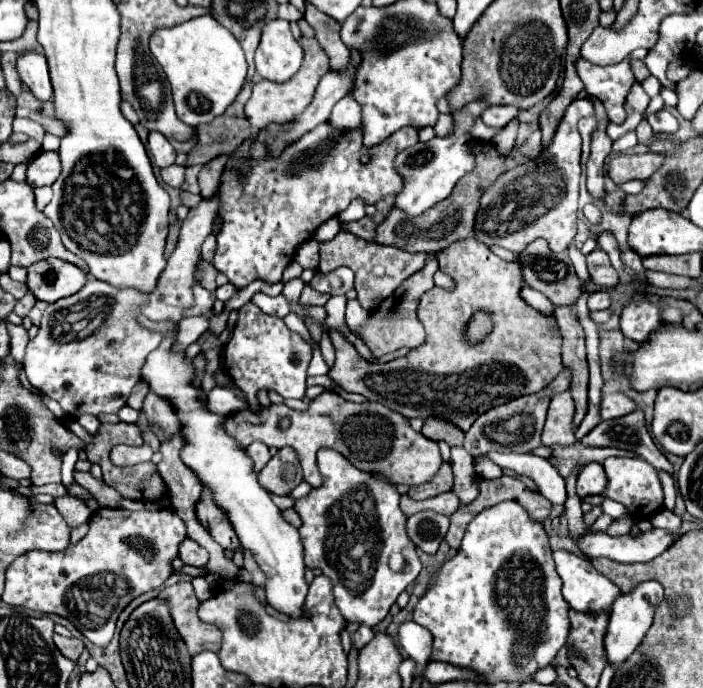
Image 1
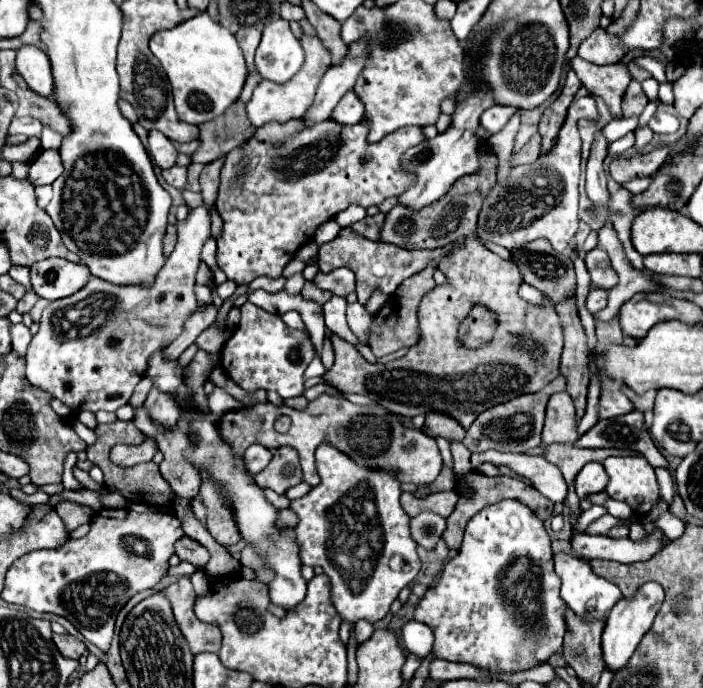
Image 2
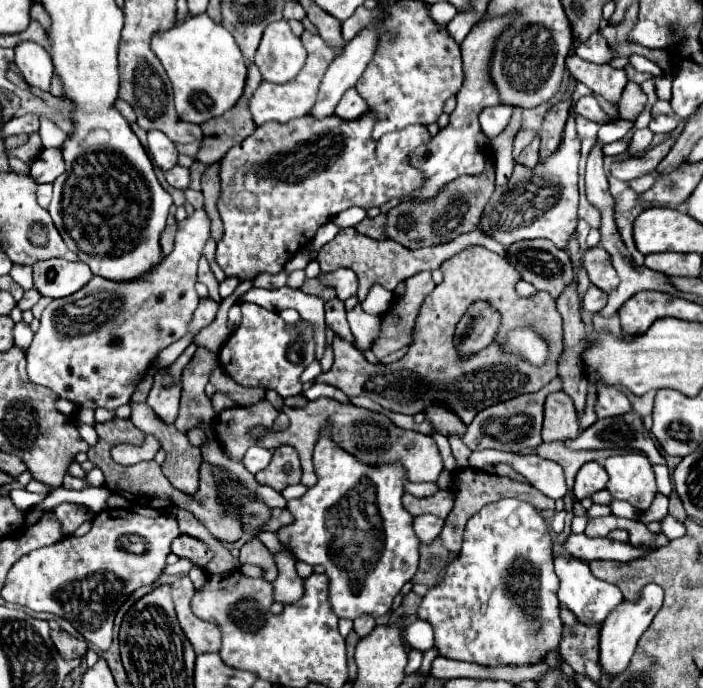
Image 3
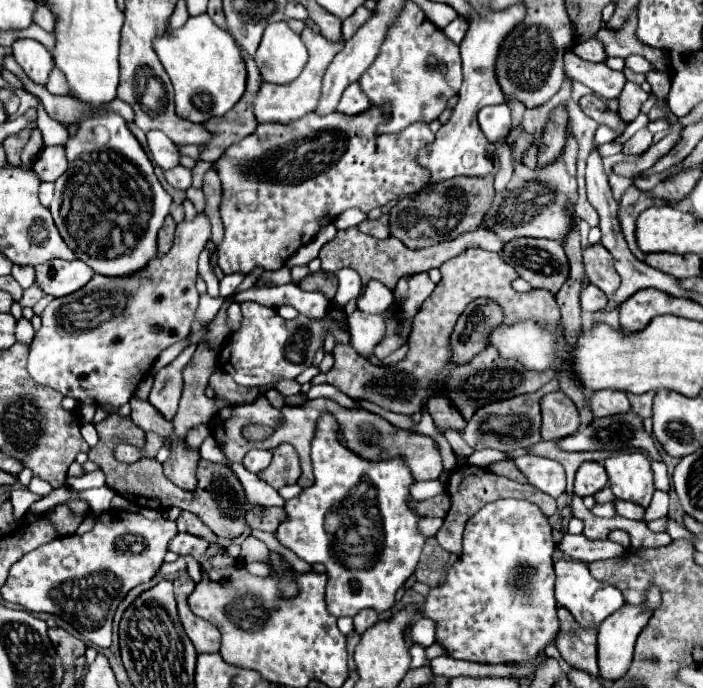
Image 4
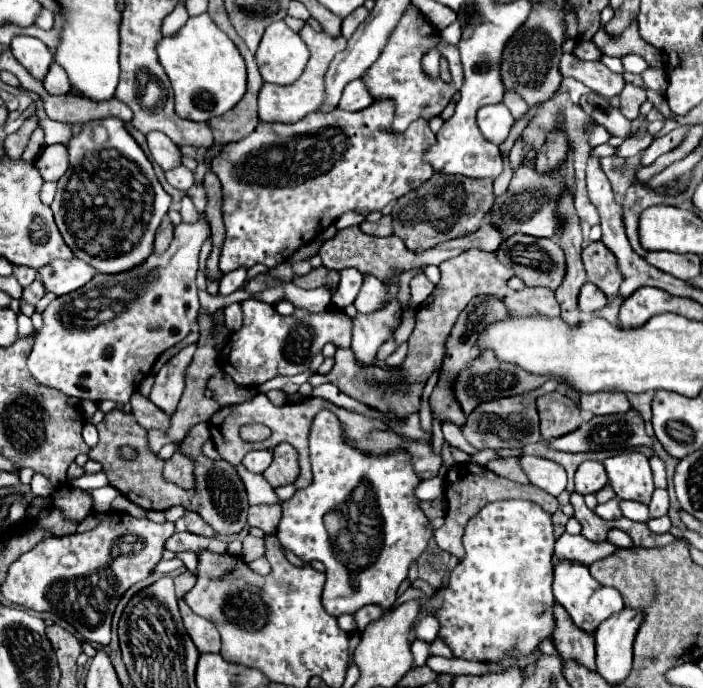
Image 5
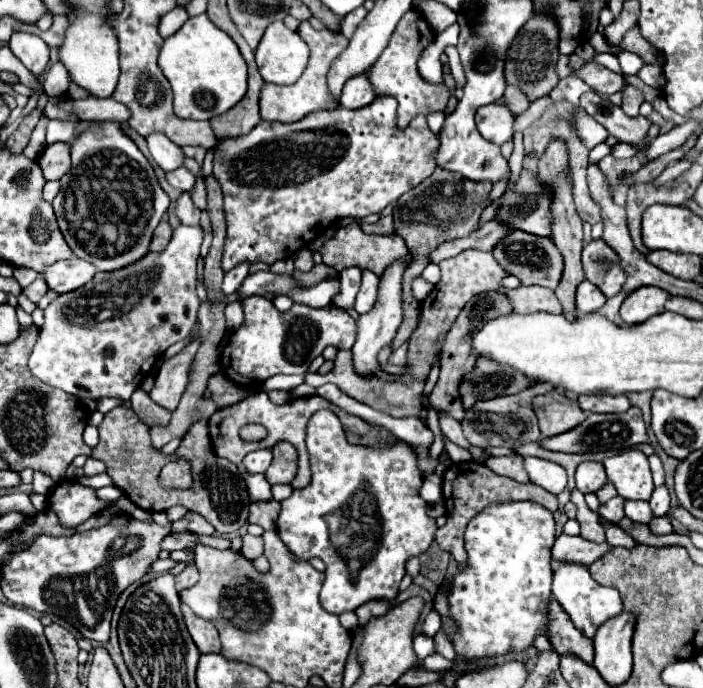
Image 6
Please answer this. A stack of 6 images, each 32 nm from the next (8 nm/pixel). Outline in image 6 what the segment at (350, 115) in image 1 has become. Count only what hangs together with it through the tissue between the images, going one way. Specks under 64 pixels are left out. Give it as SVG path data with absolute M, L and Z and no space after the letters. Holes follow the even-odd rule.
M358 74L356 78L350 78L342 90L342 96L340 96L340 102L344 108L362 108L362 106L368 106L372 100L376 98L376 92L372 90L372 84L370 84L370 78L368 74Z

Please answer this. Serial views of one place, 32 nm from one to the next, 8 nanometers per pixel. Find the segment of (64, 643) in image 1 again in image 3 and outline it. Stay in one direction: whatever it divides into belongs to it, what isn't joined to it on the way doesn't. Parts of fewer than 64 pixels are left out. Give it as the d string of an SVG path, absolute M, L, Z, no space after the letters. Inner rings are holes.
M52 630L50 636L52 636L52 642L54 642L54 646L58 648L58 652L60 652L60 656L64 660L82 658L86 654L86 650L88 650L88 646L86 646L84 640L78 640L78 638L70 636L64 630Z

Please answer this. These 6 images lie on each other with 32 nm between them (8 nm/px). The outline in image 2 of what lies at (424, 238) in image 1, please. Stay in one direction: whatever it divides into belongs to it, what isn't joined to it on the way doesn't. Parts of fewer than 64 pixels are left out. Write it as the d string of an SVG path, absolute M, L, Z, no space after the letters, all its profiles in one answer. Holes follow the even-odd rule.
M534 134L532 140L514 158L514 164L534 164L538 160L538 156L540 156L540 134ZM490 152L490 164L484 164L478 174L470 174L464 178L458 178L452 184L452 190L440 198L440 202L434 202L432 206L424 206L424 210L408 210L408 206L394 206L386 214L386 222L382 226L382 242L398 244L406 250L420 250L420 248L438 248L446 246L462 236L468 236L476 230L476 218L482 210L484 198L488 198L488 192L492 190L492 184L496 184L496 168L498 160Z

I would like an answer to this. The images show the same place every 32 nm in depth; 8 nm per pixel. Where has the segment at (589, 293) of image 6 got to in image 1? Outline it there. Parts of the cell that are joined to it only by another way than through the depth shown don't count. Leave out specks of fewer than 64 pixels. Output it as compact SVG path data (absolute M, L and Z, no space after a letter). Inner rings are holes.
M600 290L600 292L592 292L588 296L588 308L594 312L594 310L606 310L610 306L610 296L608 292Z

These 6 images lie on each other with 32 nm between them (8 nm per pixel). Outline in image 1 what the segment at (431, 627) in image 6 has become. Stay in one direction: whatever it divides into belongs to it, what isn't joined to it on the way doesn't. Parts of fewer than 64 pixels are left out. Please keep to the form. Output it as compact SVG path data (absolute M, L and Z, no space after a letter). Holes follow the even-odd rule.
M404 622L398 630L398 644L404 650L404 654L416 660L416 672L420 672L428 664L432 650L432 634L428 628L416 622Z

